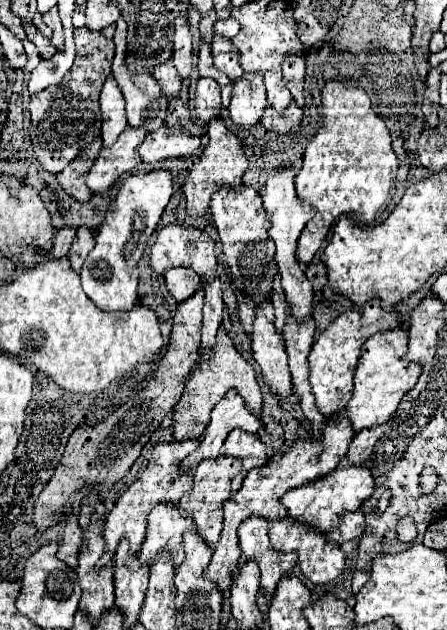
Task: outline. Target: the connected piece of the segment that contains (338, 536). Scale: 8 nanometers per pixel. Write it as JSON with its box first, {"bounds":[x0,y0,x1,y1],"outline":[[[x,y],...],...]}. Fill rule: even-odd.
{"bounds":[328,510,364,544],"outline":[[[356,510],[356,512],[344,514],[340,526],[334,532],[328,534],[328,540],[336,542],[336,544],[342,544],[342,542],[360,538],[362,534],[364,534],[364,512]]]}

